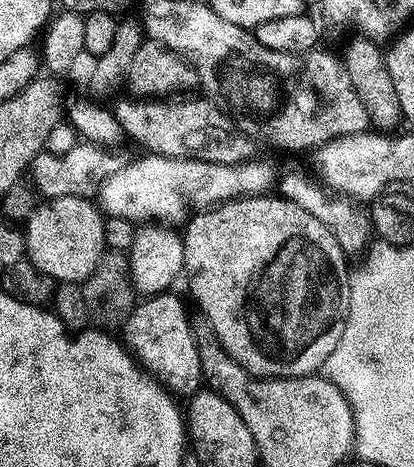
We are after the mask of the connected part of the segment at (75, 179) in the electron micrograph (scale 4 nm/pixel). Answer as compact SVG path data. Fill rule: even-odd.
M81 140L66 155L54 155L41 151L30 166L30 177L39 196L44 199L62 199L63 197L95 198L108 179L129 165L130 157L120 147L96 145L92 141Z

